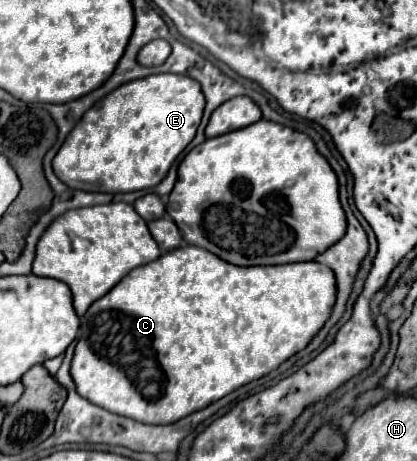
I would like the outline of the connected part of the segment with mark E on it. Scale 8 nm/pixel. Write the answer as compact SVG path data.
M163 73L123 83L71 129L53 157L53 171L67 187L81 191L127 193L155 187L195 137L203 107L203 93L191 77Z

